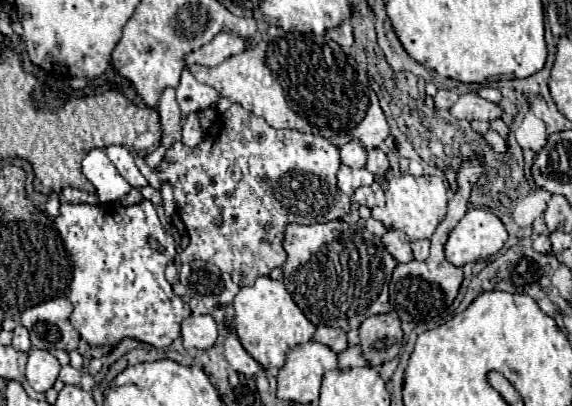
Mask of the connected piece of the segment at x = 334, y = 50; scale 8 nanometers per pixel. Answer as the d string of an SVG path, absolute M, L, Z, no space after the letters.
M281 32L277 38L273 38L273 40L263 40L261 44L257 44L257 46L253 46L253 48L249 48L249 50L245 50L245 52L237 54L237 56L227 58L227 60L225 60L225 62L221 62L219 66L209 68L209 66L201 66L201 64L191 64L191 66L189 66L189 72L191 72L191 74L193 74L193 76L195 76L201 84L213 86L213 88L219 92L219 96L227 96L227 98L231 98L233 102L241 104L245 110L253 112L255 116L265 118L265 122L267 122L269 126L277 128L277 130L279 130L279 128L301 128L303 132L323 136L323 138L327 138L327 140L335 142L337 146L347 144L347 142L351 142L351 140L359 140L359 136L363 136L363 134L365 134L365 136L367 136L367 134L371 134L371 136L373 136L373 144L369 144L371 148L367 148L367 150L377 148L377 146L379 146L379 144L383 144L383 140L389 136L389 124L387 124L385 114L383 114L383 110L381 110L381 106L379 106L379 100L377 100L375 90L371 88L371 84L369 84L369 82L365 82L365 80L361 80L361 78L359 78L357 70L349 64L349 58L347 58L347 54L341 50L341 46L339 46L337 42L333 42L333 40L327 40L327 36L315 38L315 34L287 34L287 32Z

